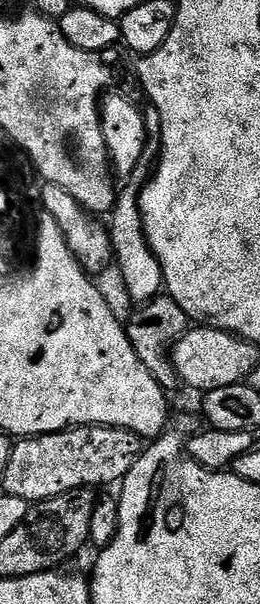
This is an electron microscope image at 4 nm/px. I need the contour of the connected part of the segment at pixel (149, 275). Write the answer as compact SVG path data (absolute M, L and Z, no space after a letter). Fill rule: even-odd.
M152 120L147 123L148 138L145 142L144 152L134 167L134 172L128 180L116 182L115 208L109 215L108 233L112 246L112 256L124 284L124 288L133 301L133 305L144 305L150 299L157 297L163 291L164 274L161 272L161 264L156 254L150 249L145 239L144 225L141 220L140 194L143 185L151 177L151 171L159 161L161 150L161 136L159 121Z

